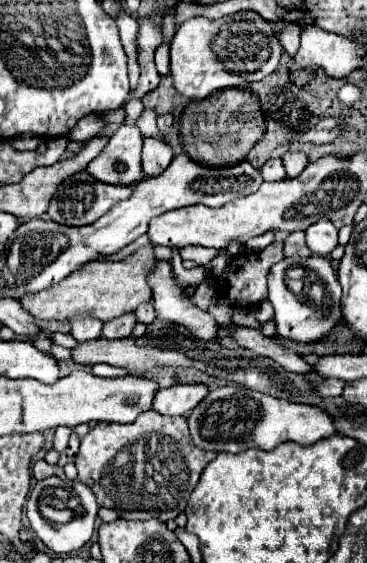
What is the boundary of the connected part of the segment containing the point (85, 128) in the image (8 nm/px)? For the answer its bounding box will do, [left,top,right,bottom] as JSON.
[67,112,103,140]

